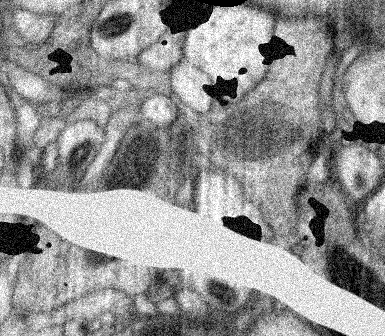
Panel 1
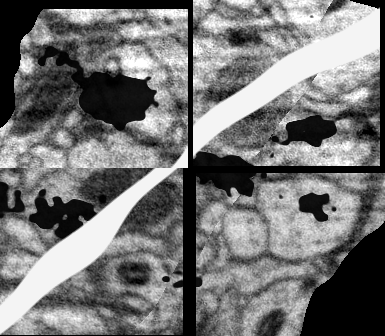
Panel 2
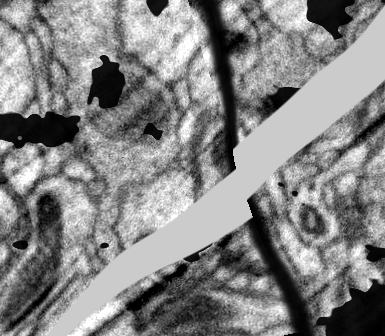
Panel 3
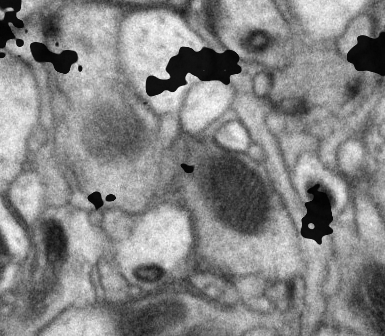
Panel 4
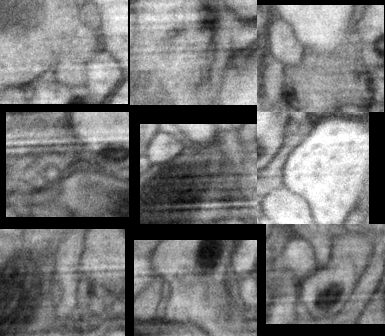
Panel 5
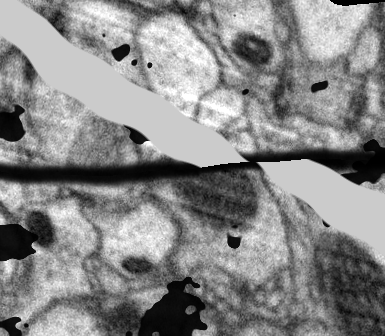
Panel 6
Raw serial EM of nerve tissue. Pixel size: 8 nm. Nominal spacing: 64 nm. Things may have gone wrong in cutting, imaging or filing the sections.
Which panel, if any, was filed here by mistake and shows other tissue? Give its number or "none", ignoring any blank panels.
none

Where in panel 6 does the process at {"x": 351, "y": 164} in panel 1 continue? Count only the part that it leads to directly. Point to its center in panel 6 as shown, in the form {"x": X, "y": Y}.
{"x": 8, "y": 190}

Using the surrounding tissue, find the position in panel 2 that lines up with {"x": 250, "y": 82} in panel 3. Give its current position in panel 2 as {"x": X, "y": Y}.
{"x": 234, "y": 320}

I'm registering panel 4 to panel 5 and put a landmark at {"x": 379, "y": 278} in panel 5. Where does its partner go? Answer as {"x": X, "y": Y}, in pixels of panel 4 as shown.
{"x": 271, "y": 179}

